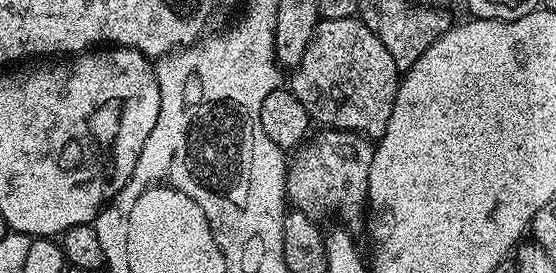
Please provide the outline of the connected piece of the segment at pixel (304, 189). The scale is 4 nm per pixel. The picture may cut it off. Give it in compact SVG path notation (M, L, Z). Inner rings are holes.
M321 130L315 136L302 143L288 161L285 173L288 203L314 218L337 215L344 227L357 230L367 216L374 145L359 132Z

